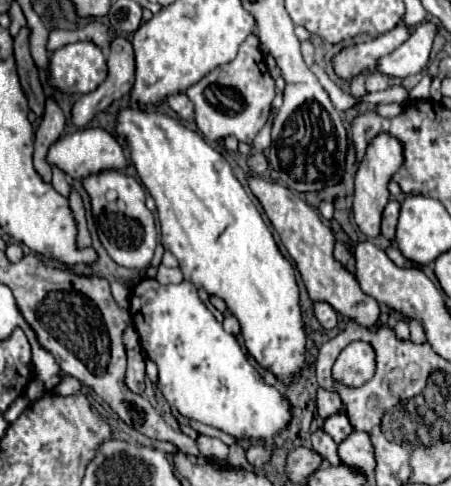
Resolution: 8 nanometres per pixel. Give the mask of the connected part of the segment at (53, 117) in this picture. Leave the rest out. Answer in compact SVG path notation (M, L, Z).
M47 100L43 120L35 132L35 154L33 154L35 170L47 184L51 182L51 166L47 166L45 154L49 146L63 134L63 128L65 128L65 116L61 108L53 100Z

